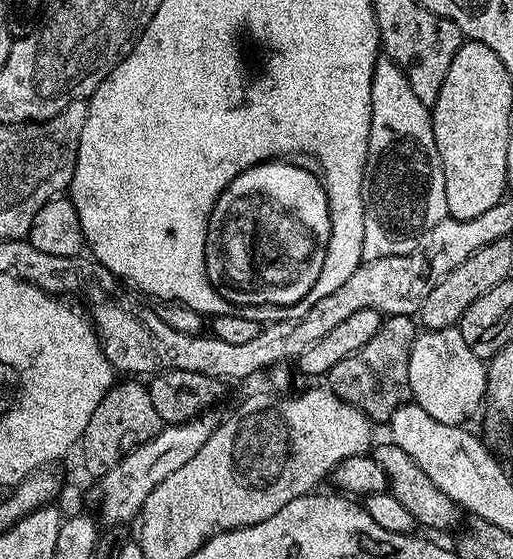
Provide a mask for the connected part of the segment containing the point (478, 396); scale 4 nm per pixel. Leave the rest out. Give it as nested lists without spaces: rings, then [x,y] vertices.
[[[445,327],[439,331],[423,330],[412,345],[412,353],[408,357],[408,385],[413,402],[417,403],[428,417],[436,417],[436,421],[444,421],[444,425],[461,427],[466,418],[479,406],[483,406],[486,397],[487,364],[468,349],[464,337],[457,327]]]

